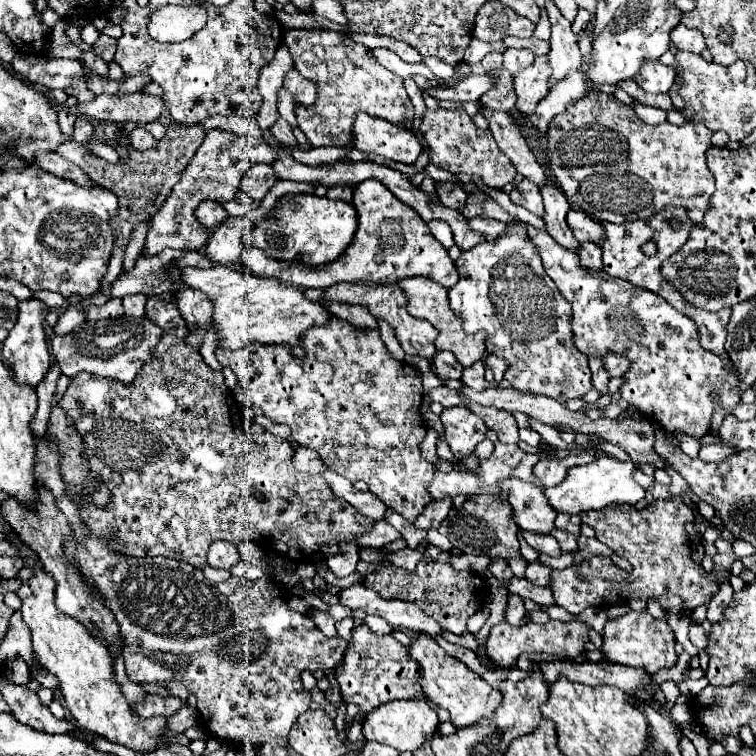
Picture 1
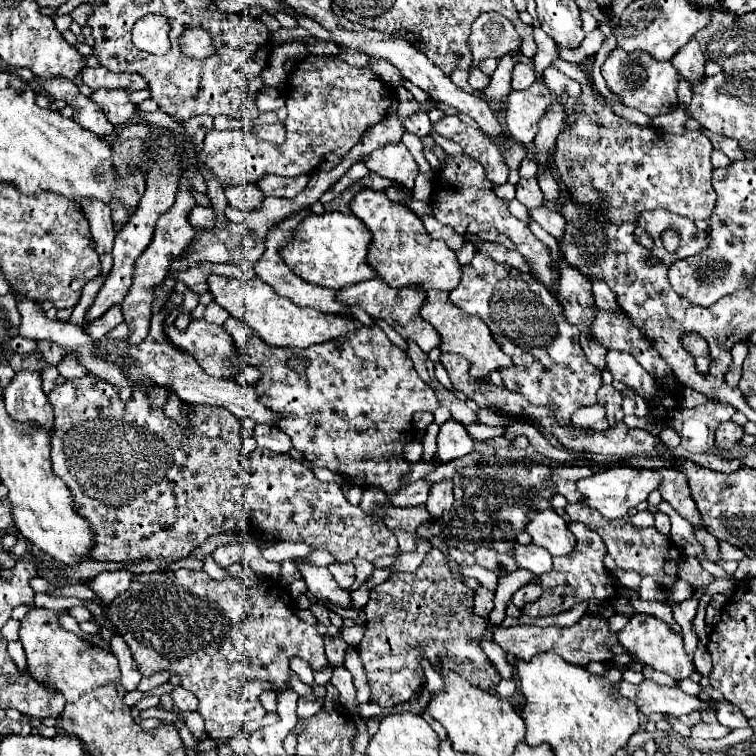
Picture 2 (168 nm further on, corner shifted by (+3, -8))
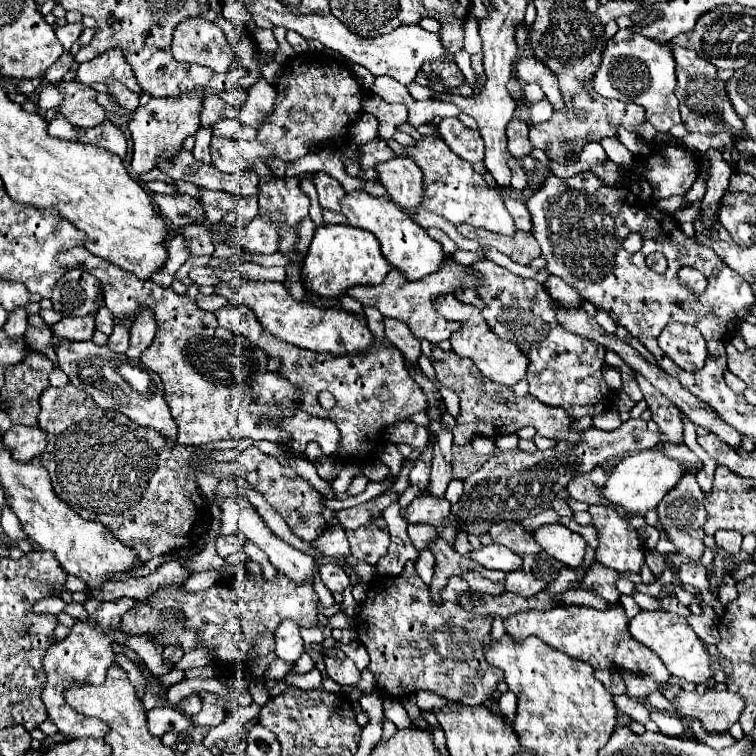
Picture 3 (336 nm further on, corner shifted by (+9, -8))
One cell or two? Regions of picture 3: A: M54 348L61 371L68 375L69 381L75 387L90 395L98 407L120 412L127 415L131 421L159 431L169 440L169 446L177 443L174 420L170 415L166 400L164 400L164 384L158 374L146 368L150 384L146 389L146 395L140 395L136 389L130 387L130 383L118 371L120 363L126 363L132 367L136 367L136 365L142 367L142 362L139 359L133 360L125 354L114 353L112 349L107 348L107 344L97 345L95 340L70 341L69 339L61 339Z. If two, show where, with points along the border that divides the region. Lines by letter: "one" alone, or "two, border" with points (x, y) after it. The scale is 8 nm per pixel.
A: one

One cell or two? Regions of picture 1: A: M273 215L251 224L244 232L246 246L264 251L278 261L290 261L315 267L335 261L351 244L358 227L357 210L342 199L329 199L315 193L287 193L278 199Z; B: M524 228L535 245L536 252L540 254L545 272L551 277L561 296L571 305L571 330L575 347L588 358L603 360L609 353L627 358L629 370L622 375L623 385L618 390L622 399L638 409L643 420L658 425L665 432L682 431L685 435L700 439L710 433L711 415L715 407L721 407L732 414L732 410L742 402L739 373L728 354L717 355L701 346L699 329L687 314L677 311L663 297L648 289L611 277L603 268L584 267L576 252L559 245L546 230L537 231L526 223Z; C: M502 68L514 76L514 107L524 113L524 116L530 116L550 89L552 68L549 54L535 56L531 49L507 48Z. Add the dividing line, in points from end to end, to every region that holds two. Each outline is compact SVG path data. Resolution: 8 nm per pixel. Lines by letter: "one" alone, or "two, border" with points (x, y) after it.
A: one
B: one
C: two, border (536, 56), (532, 63), (521, 68), (514, 76)

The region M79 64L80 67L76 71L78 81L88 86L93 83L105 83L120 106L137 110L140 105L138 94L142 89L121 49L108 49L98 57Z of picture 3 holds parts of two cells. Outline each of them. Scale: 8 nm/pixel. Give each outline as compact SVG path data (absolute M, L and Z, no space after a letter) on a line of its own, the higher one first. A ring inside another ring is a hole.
M108 49L105 53L90 59L90 61L79 63L80 67L76 71L76 79L92 85L93 83L105 83L106 81L118 81L134 91L135 93L142 92L140 85L132 70L132 66L124 58L121 49Z
M115 80L106 81L105 84L110 88L110 94L120 106L131 110L137 110L137 107L140 105L139 93L131 91L126 85Z

